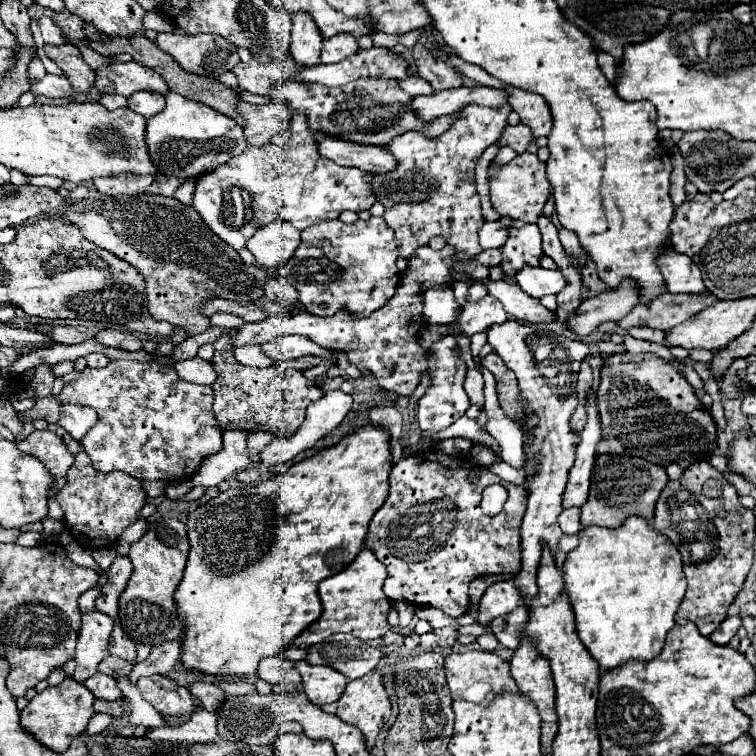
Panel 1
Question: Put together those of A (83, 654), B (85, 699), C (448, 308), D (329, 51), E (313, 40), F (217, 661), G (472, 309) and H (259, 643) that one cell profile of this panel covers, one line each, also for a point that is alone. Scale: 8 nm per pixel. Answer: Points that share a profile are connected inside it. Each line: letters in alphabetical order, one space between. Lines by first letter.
A
B
C
D
E
F H
G

